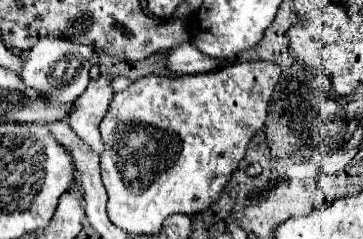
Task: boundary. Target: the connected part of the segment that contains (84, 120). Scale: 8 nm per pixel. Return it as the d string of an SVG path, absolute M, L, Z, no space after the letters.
M100 74L96 80L90 80L84 94L76 100L76 110L68 118L72 130L96 152L102 152L102 140L98 132L98 124L102 122L104 114L108 112L108 106L114 98L112 90L112 78L106 74Z

